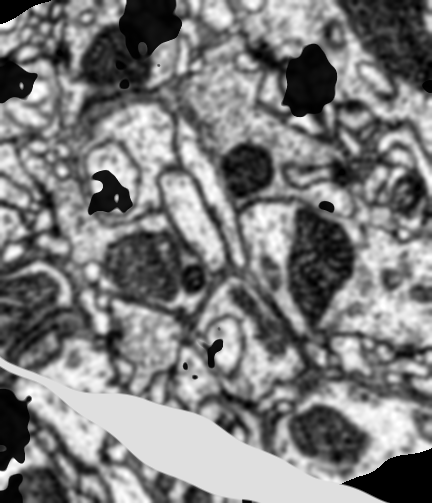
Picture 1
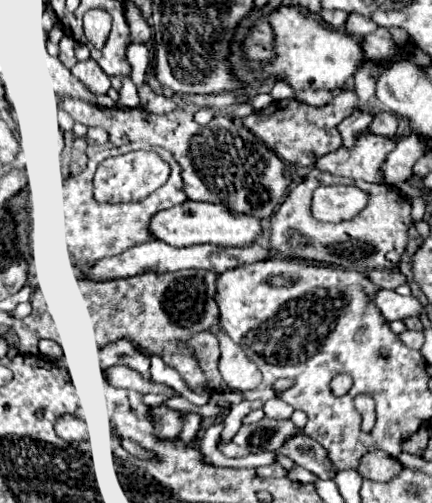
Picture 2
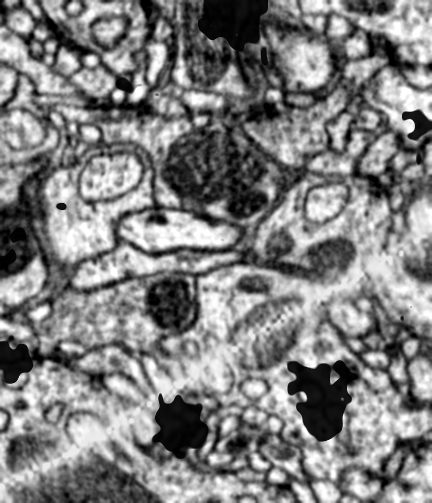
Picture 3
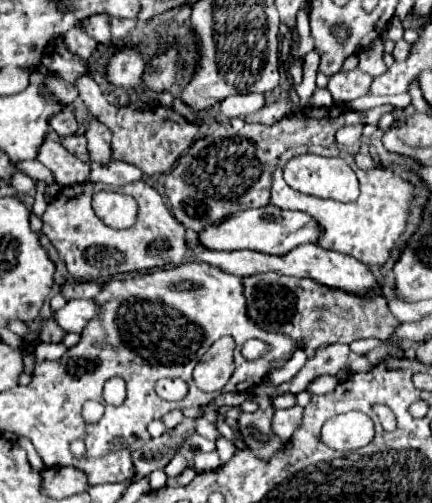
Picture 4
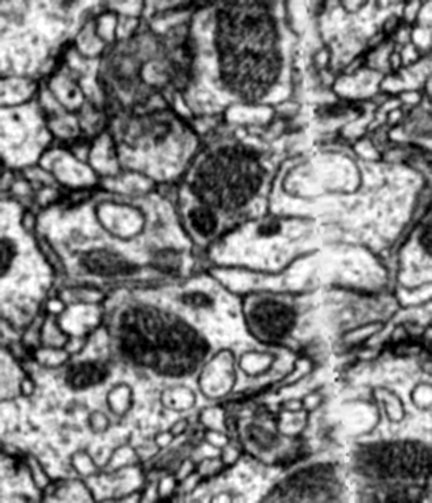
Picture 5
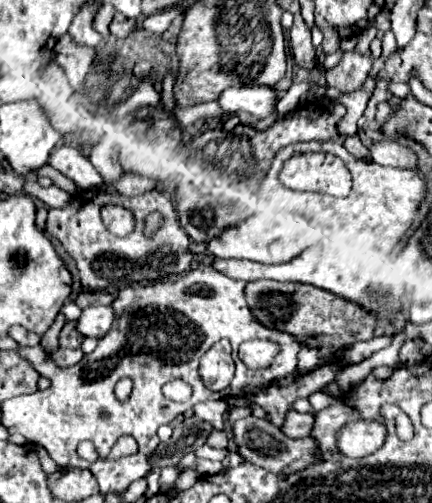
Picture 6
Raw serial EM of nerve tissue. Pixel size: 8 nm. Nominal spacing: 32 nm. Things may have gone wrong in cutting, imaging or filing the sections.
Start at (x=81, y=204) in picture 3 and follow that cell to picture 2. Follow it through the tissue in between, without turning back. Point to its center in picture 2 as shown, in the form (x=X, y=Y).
(x=91, y=232)

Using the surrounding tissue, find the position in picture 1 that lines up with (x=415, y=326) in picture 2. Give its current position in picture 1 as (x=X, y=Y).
(x=373, y=357)

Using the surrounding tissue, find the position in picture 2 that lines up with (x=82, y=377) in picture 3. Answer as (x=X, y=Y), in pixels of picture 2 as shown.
(x=63, y=376)

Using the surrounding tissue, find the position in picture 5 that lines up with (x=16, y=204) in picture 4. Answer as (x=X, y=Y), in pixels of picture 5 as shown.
(x=11, y=207)

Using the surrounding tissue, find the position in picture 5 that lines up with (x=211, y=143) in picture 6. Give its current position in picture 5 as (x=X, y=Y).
(x=223, y=153)

